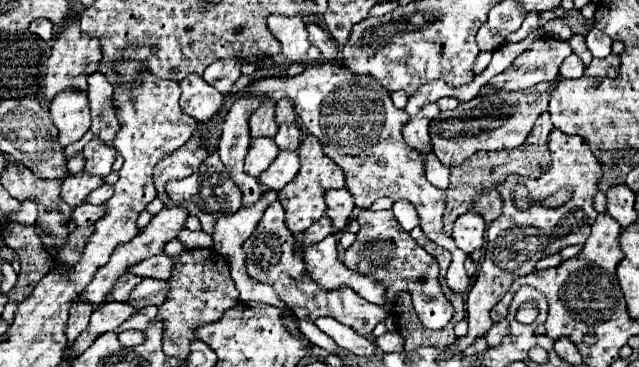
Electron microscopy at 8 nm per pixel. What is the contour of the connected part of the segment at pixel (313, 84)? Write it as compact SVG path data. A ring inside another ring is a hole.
M323 62L323 64L309 66L305 72L301 72L295 78L289 78L287 76L287 78L263 78L263 80L255 80L255 82L247 84L245 88L235 90L233 94L239 94L239 92L251 92L251 96L261 96L261 98L263 96L271 96L275 92L281 92L283 96L291 98L293 100L293 106L295 106L295 112L301 118L301 124L305 126L305 130L309 134L313 134L321 142L323 154L329 156L335 164L339 164L339 168L345 172L345 180L347 180L345 188L353 194L357 208L369 208L377 198L383 198L383 196L391 198L393 202L397 202L397 200L411 202L415 206L415 210L417 210L419 226L425 232L425 236L431 242L435 242L437 246L441 246L441 248L445 248L445 250L449 250L453 254L453 262L451 262L451 266L449 266L449 270L445 274L445 284L453 292L465 294L469 290L471 278L467 276L467 272L463 268L463 264L467 260L467 254L463 250L459 250L455 246L453 238L443 232L443 212L445 212L447 192L431 186L429 180L425 178L421 154L415 152L415 150L411 150L405 144L403 136L401 136L401 128L409 120L409 116L407 116L405 110L399 110L399 108L393 106L391 94L377 80L371 80L371 76L355 76L353 72L347 72L347 68L343 68L339 64Z

